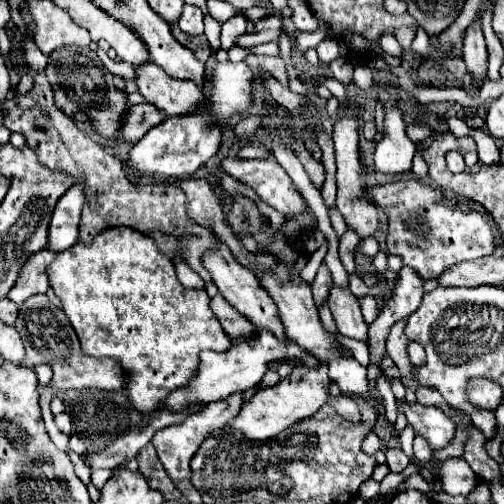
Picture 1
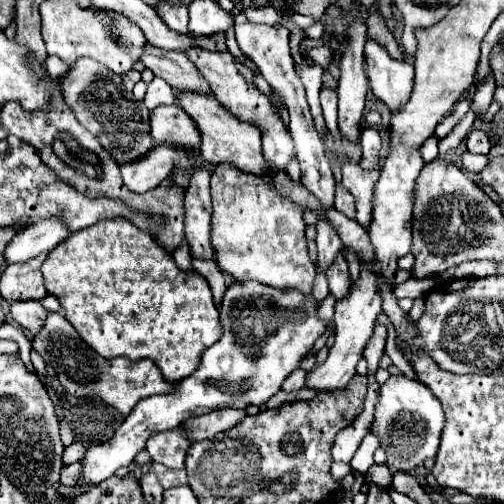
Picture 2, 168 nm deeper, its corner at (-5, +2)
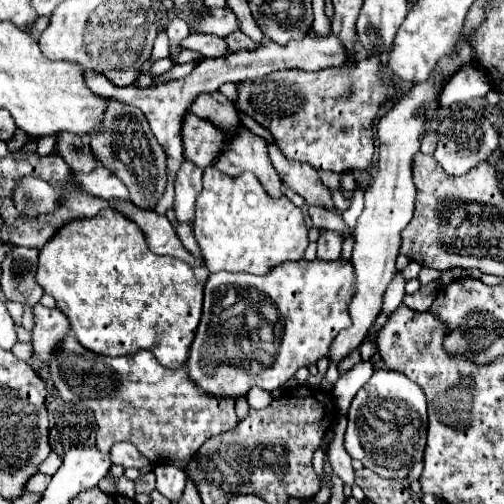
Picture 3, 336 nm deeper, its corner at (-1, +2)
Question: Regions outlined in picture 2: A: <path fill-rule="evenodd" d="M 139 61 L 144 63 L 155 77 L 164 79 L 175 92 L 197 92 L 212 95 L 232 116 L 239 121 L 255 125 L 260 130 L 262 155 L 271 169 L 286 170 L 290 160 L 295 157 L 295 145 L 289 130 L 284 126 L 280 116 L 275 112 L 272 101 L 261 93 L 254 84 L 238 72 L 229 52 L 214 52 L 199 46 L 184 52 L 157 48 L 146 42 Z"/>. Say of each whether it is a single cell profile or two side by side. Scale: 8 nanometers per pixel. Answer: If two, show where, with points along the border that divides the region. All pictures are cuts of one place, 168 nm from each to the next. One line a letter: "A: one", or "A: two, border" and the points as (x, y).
A: two, border (184, 52), (185, 56), (207, 83), (210, 90), (209, 94)

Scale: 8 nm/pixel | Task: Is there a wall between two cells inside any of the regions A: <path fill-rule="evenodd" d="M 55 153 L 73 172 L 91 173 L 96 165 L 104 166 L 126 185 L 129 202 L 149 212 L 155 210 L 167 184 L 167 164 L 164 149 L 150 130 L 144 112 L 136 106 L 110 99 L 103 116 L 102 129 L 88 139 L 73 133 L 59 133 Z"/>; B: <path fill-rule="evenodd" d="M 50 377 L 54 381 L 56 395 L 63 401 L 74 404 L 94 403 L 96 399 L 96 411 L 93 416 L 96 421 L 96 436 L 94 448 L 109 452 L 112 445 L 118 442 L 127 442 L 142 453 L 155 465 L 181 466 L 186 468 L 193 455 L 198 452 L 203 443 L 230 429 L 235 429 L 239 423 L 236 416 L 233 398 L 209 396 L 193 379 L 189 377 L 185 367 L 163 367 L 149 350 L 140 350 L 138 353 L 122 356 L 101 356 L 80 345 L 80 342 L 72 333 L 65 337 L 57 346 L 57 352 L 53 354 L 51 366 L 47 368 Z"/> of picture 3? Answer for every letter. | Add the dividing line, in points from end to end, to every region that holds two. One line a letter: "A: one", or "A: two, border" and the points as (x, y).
A: two, border (87, 139), (86, 142), (98, 164)
B: one

